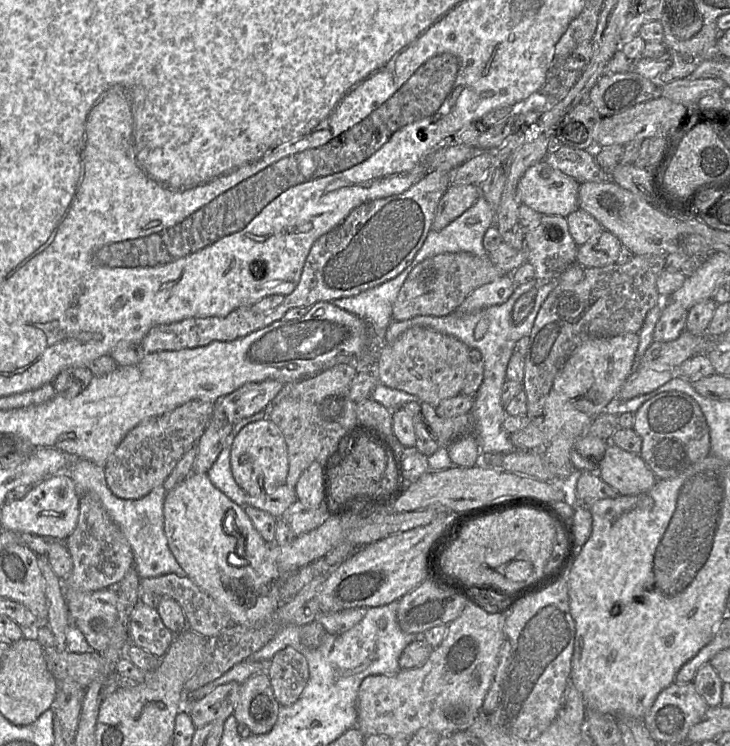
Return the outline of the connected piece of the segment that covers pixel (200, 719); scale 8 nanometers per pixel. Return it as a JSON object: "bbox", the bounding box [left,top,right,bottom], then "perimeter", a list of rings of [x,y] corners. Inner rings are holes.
{"bbox":[183,682,241,729],"perimeter":[[[230,682],[218,686],[202,699],[191,702],[188,695],[183,698],[184,712],[188,712],[196,729],[211,722],[225,721],[234,714],[240,698],[241,684]]]}

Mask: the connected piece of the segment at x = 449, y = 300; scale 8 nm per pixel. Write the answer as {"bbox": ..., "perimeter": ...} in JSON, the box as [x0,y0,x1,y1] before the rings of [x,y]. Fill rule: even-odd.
{"bbox":[393,253,506,321],"perimeter":[[[444,253],[432,256],[416,265],[402,285],[393,304],[394,321],[409,320],[417,316],[446,316],[456,311],[463,301],[479,287],[506,274],[489,258],[471,253]]]}

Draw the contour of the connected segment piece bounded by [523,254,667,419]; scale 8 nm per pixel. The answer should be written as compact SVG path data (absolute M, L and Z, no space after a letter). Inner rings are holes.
M635 255L623 265L613 264L601 268L584 268L583 279L576 284L559 284L542 304L530 333L530 342L525 354L523 390L527 396L527 413L531 419L543 416L545 404L554 379L574 350L584 341L596 337L614 337L638 333L643 327L648 312L662 304L658 293L657 279L664 270L667 255Z

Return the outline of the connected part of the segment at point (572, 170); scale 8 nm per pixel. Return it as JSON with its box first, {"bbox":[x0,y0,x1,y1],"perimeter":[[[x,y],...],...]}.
{"bbox":[543,146,609,183],"perimeter":[[[561,146],[554,152],[547,154],[543,160],[553,168],[574,178],[579,183],[600,183],[609,180],[608,174],[596,163],[593,152]]]}

